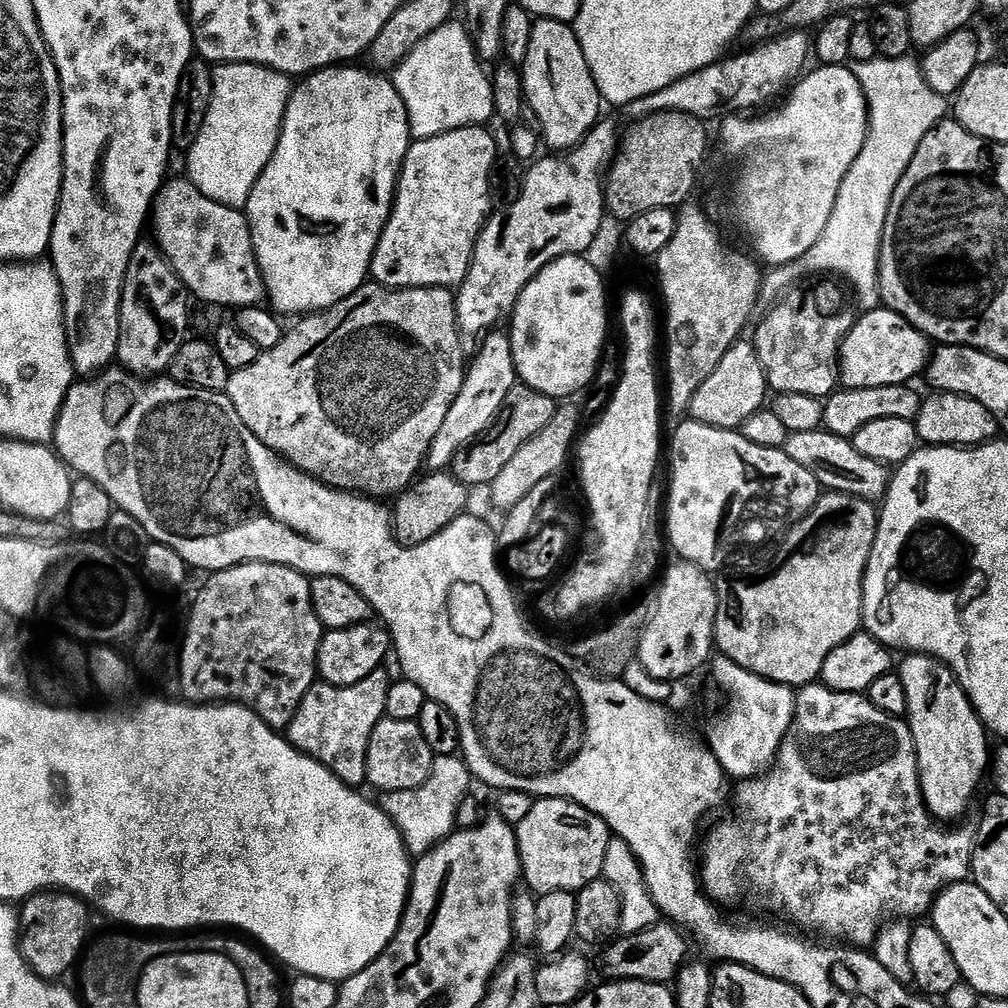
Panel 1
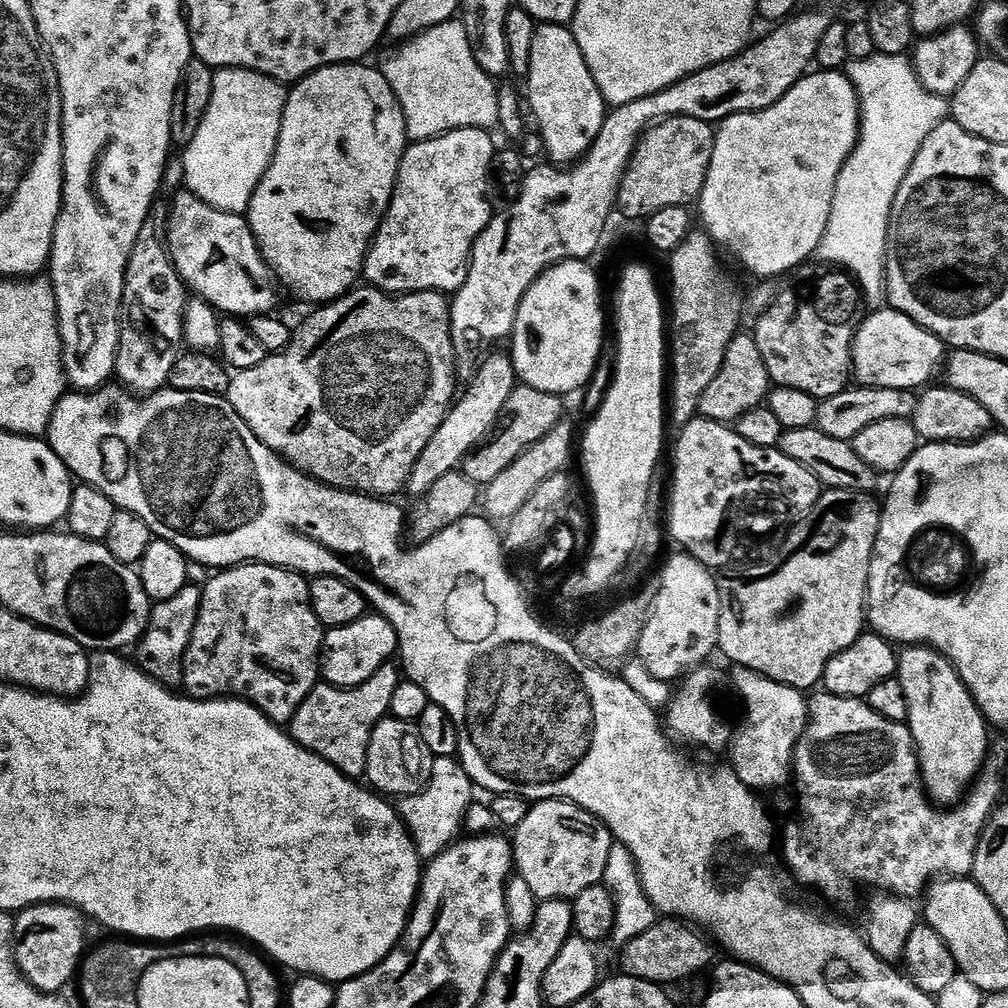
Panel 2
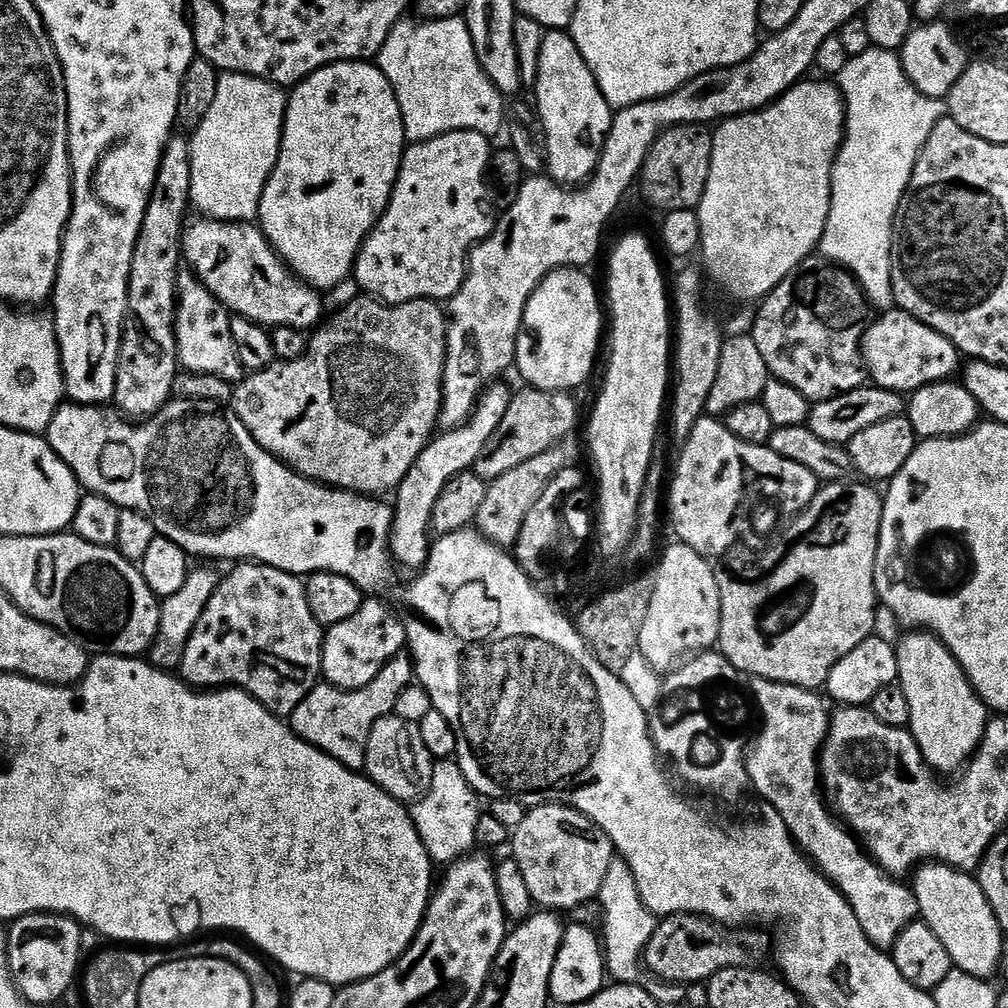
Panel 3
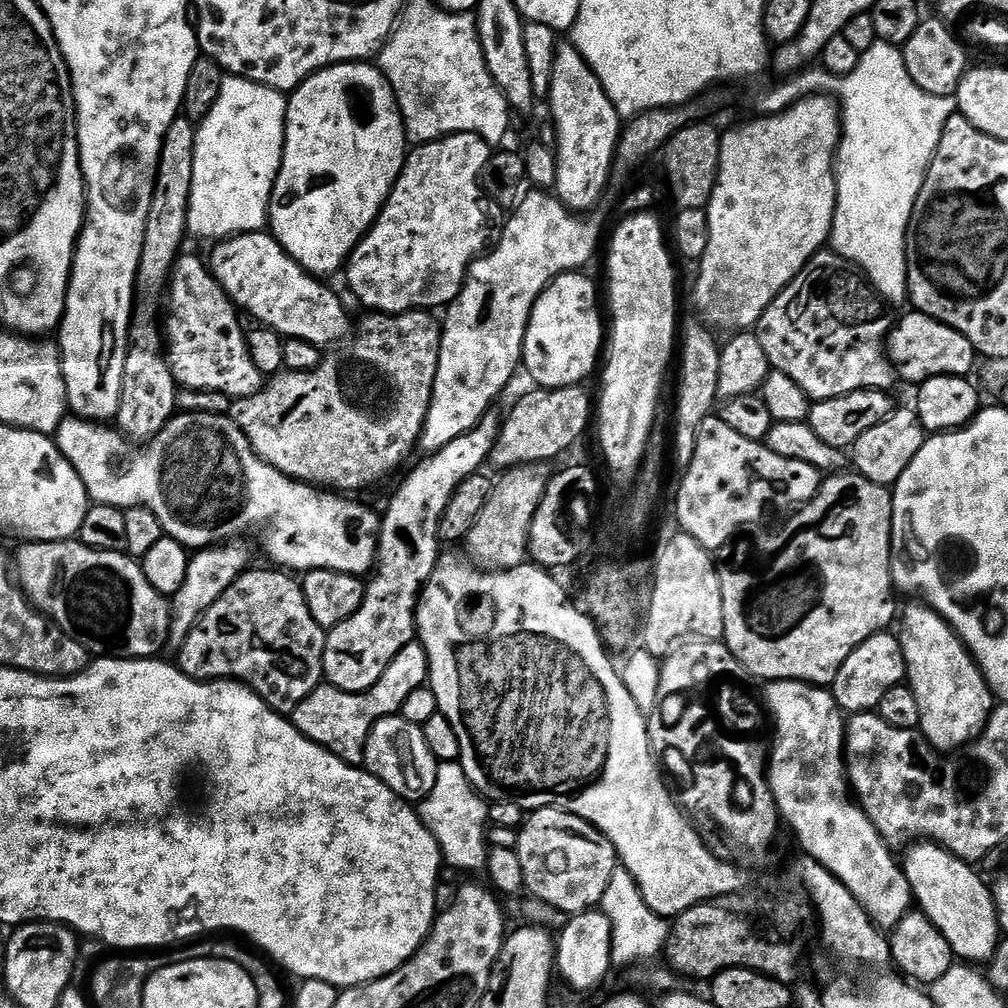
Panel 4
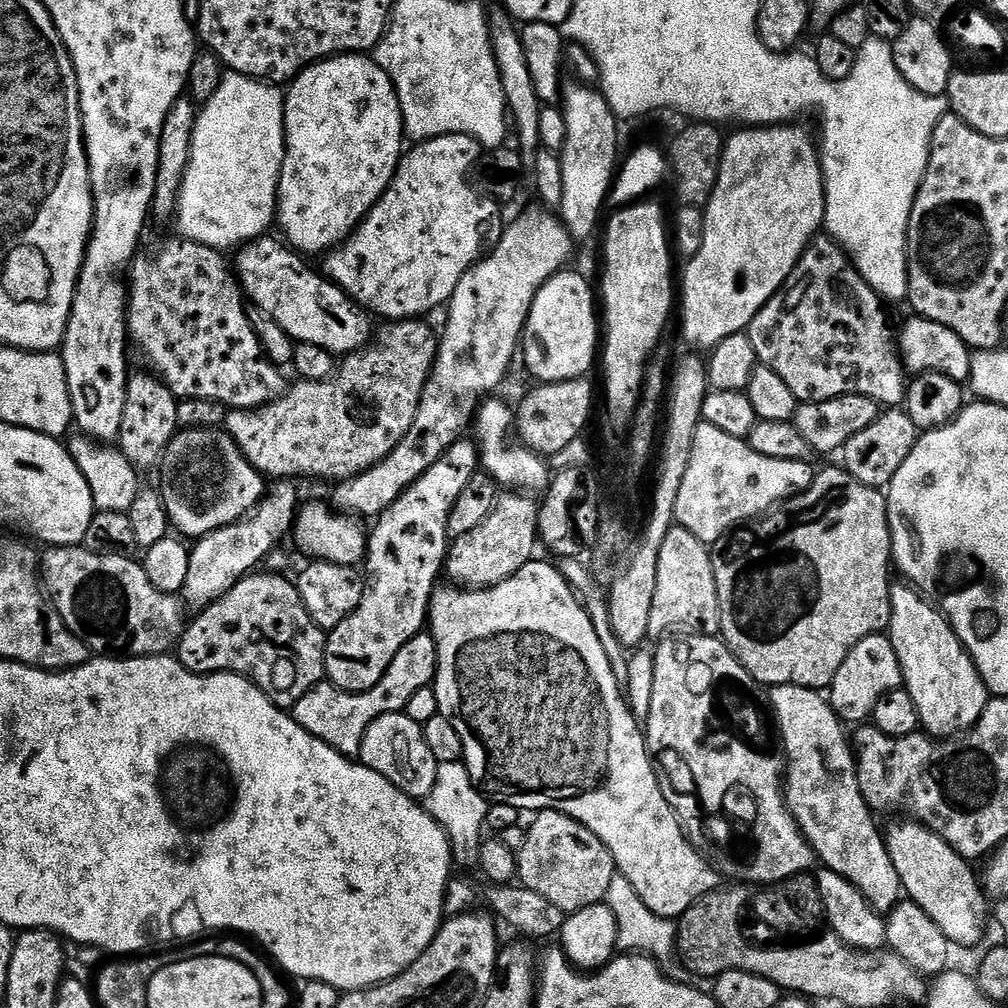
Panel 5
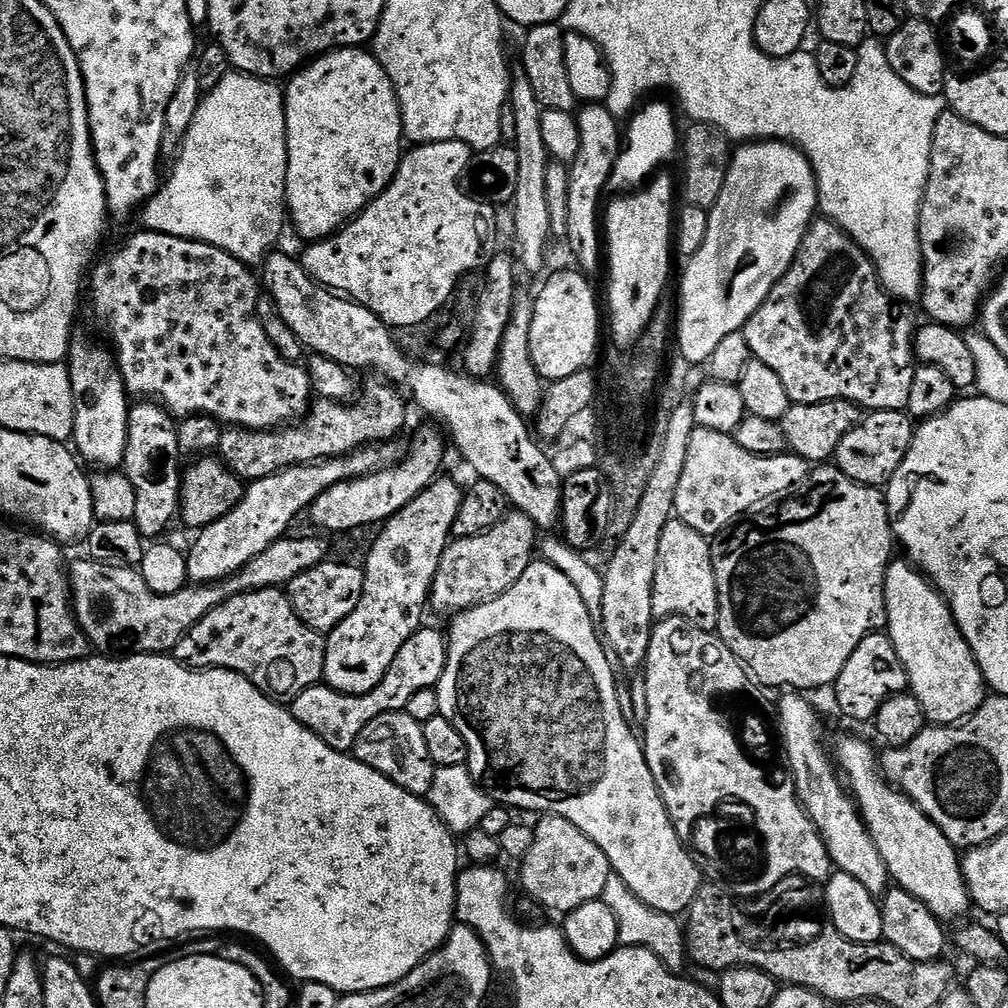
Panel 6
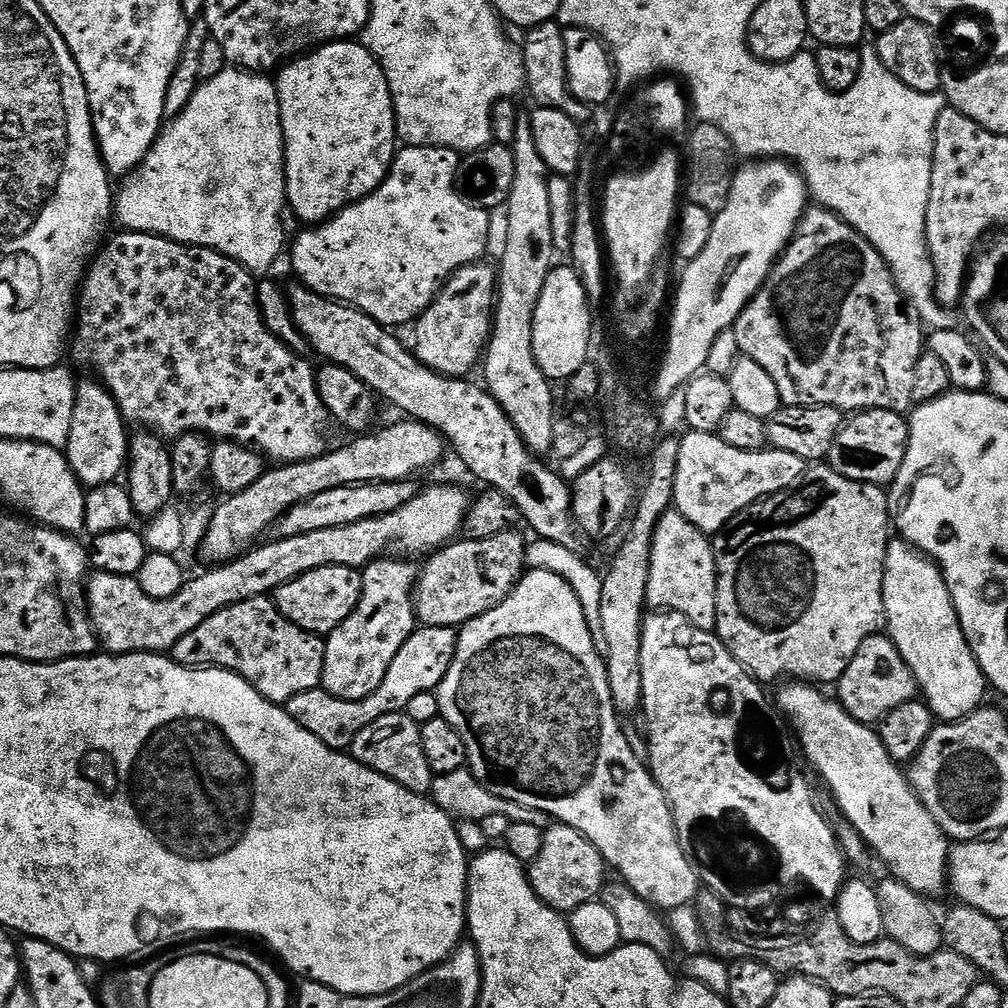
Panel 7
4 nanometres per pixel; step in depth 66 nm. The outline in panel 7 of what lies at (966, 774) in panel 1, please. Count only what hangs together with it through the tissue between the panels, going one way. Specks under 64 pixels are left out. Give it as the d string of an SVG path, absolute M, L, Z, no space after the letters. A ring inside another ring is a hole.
M893 539L888 546L886 566L884 567L884 619L886 632L894 642L898 654L910 666L916 679L919 695L922 697L933 716L940 722L951 722L966 718L985 703L984 691L990 685L984 678L984 672L978 666L970 646L966 642L966 634L960 625L958 614L954 610L954 602L950 598L950 590L946 586L944 576L933 561L923 552L907 544L905 540Z

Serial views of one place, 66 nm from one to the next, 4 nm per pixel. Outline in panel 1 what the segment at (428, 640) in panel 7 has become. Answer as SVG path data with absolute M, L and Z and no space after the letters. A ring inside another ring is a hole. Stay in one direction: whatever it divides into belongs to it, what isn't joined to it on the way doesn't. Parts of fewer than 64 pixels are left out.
M387 667L374 670L362 682L354 682L354 686L334 686L317 682L305 694L302 702L296 707L294 718L286 729L286 739L299 752L305 752L320 764L330 769L344 784L363 785L368 778L368 747L370 734L374 734L374 726L385 719L386 700L394 683L388 677Z

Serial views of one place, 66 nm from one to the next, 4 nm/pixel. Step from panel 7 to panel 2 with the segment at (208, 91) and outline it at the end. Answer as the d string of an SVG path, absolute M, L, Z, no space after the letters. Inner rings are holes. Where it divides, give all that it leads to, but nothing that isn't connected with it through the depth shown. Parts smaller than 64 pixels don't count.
M218 68L215 69L215 74L210 110L206 110L206 118L202 118L202 126L198 126L194 142L190 142L183 149L184 182L187 191L193 192L210 207L223 212L244 214L254 198L254 190L258 190L266 170L272 165L282 130L289 89L268 76L245 68Z

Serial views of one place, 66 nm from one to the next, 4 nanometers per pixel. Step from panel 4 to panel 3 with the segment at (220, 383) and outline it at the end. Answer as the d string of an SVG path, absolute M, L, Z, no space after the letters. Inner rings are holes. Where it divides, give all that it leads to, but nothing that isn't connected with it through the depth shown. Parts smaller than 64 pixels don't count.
M184 270L175 277L176 287L176 358L179 367L185 372L198 374L214 374L229 382L236 382L245 375L242 362L238 358L238 350L234 346L234 334L230 332L232 316L228 307L221 300L210 294L208 287L191 271Z

